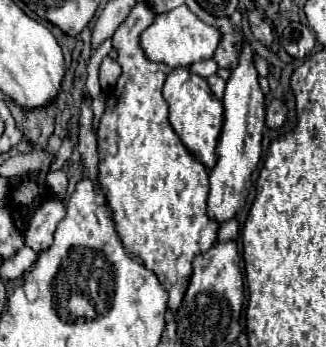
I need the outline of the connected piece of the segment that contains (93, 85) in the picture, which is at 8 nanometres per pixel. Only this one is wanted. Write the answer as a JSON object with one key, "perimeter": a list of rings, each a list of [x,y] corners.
{"perimeter":[[[107,39],[107,41],[103,41],[101,45],[99,45],[99,49],[91,55],[91,59],[89,59],[89,77],[87,77],[85,83],[85,89],[87,89],[87,93],[89,93],[89,97],[97,97],[99,95],[99,91],[101,91],[101,85],[99,85],[99,65],[101,65],[101,61],[109,55],[109,51],[113,49],[113,45],[111,45],[111,39]]]}

